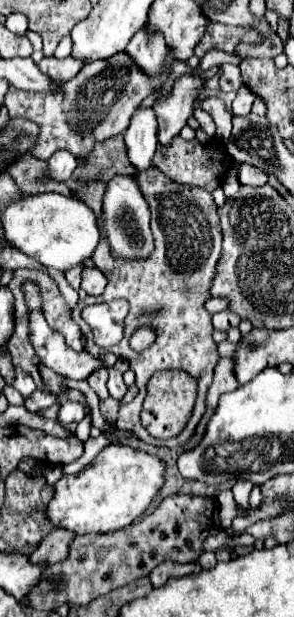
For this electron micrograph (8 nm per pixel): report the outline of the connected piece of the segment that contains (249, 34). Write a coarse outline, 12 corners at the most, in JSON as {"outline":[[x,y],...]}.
{"outline":[[208,27],[204,39],[196,45],[202,57],[218,47],[232,53],[236,43],[258,43],[254,29]]}

